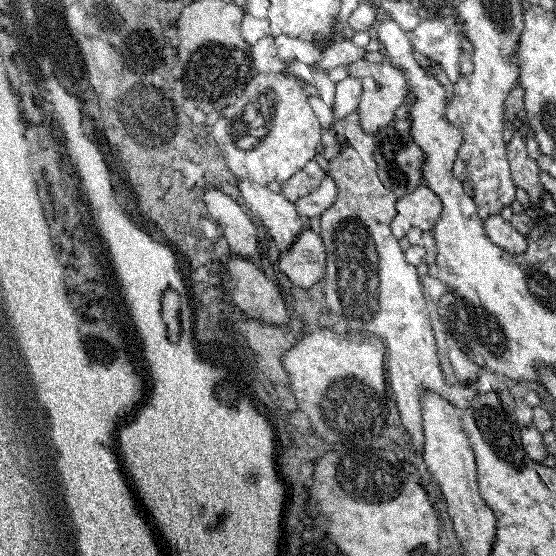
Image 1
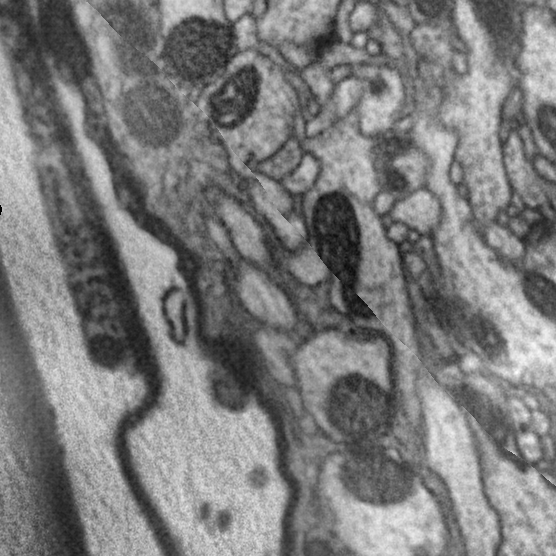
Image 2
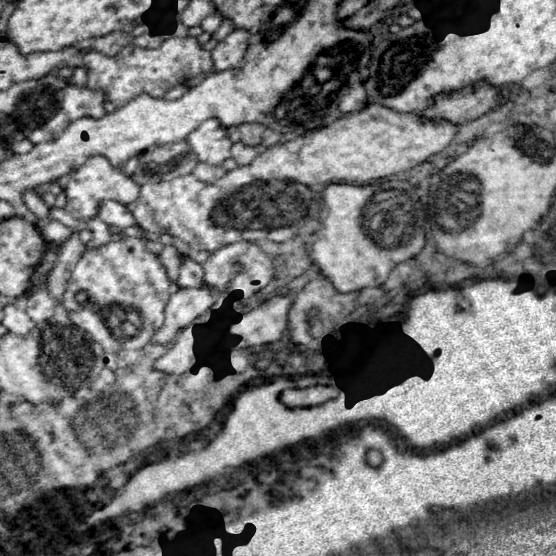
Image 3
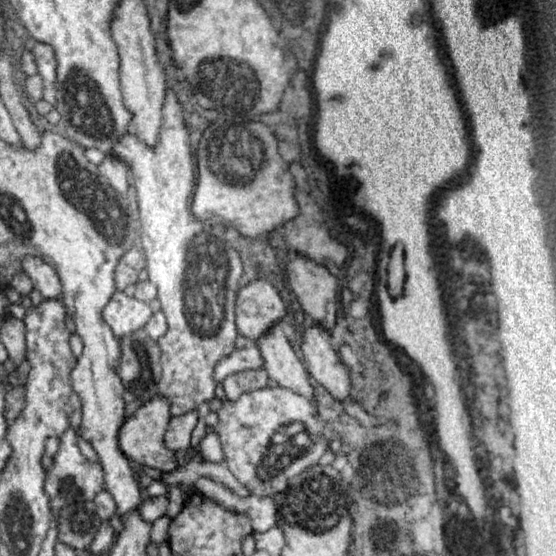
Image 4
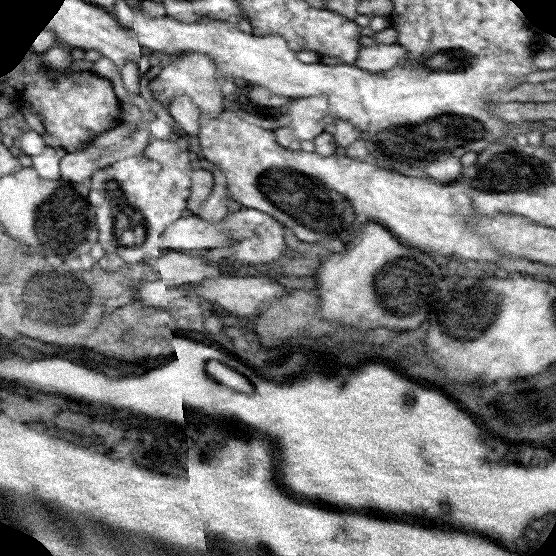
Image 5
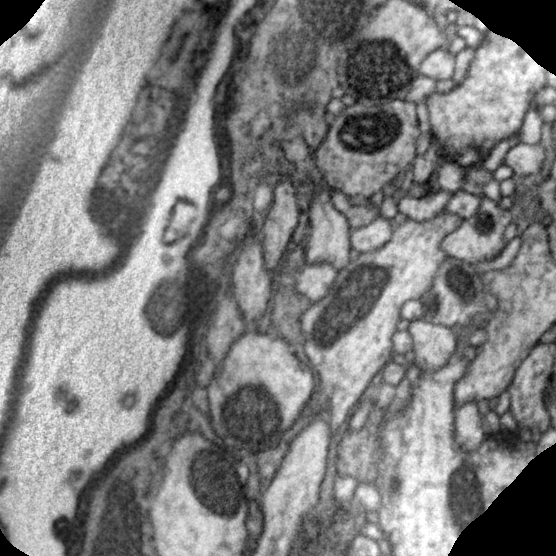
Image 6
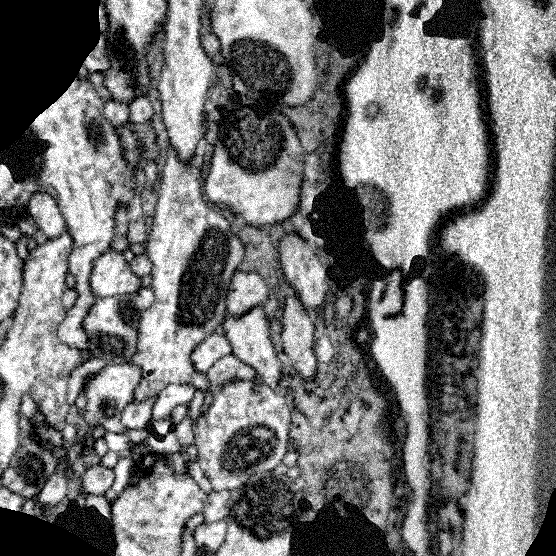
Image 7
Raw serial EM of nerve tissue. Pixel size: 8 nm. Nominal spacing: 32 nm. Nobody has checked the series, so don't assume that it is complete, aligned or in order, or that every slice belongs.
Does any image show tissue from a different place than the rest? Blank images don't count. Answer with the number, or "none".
none

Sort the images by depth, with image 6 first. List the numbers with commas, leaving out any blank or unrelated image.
6, 7, 2, 1, 4, 5, 3

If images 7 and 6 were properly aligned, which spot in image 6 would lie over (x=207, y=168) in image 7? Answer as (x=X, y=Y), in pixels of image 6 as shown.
(x=303, y=406)

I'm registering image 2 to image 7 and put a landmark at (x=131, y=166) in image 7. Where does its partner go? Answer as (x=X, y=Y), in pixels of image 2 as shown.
(x=444, y=321)

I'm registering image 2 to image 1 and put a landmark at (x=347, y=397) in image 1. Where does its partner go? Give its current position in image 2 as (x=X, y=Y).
(x=350, y=395)

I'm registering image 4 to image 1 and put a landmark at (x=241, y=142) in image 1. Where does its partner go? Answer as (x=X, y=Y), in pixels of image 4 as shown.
(x=300, y=431)

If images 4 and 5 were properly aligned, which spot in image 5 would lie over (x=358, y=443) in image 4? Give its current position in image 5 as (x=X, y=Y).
(x=96, y=285)

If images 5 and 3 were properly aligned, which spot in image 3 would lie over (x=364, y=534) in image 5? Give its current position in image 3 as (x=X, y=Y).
(x=509, y=438)

